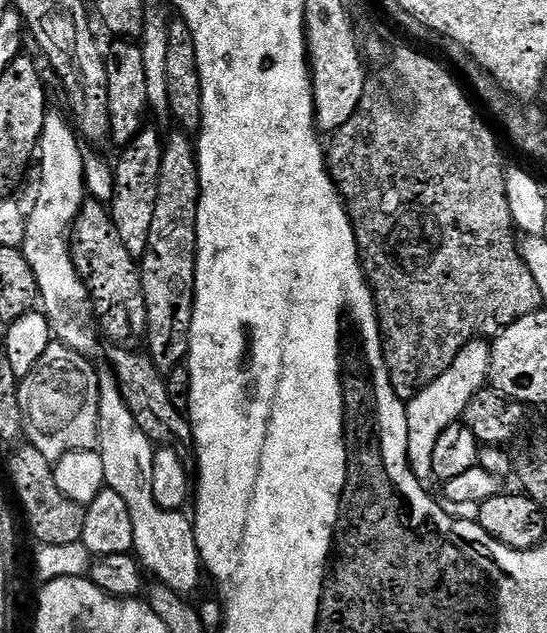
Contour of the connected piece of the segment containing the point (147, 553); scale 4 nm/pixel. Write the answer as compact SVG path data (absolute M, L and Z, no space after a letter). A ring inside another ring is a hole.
M113 374L98 377L98 456L104 461L104 481L109 490L120 493L132 516L133 554L147 572L178 595L193 596L198 582L204 579L204 564L196 545L194 520L182 511L169 511L156 505L152 494L152 461L155 444L136 425L132 409L124 401Z

